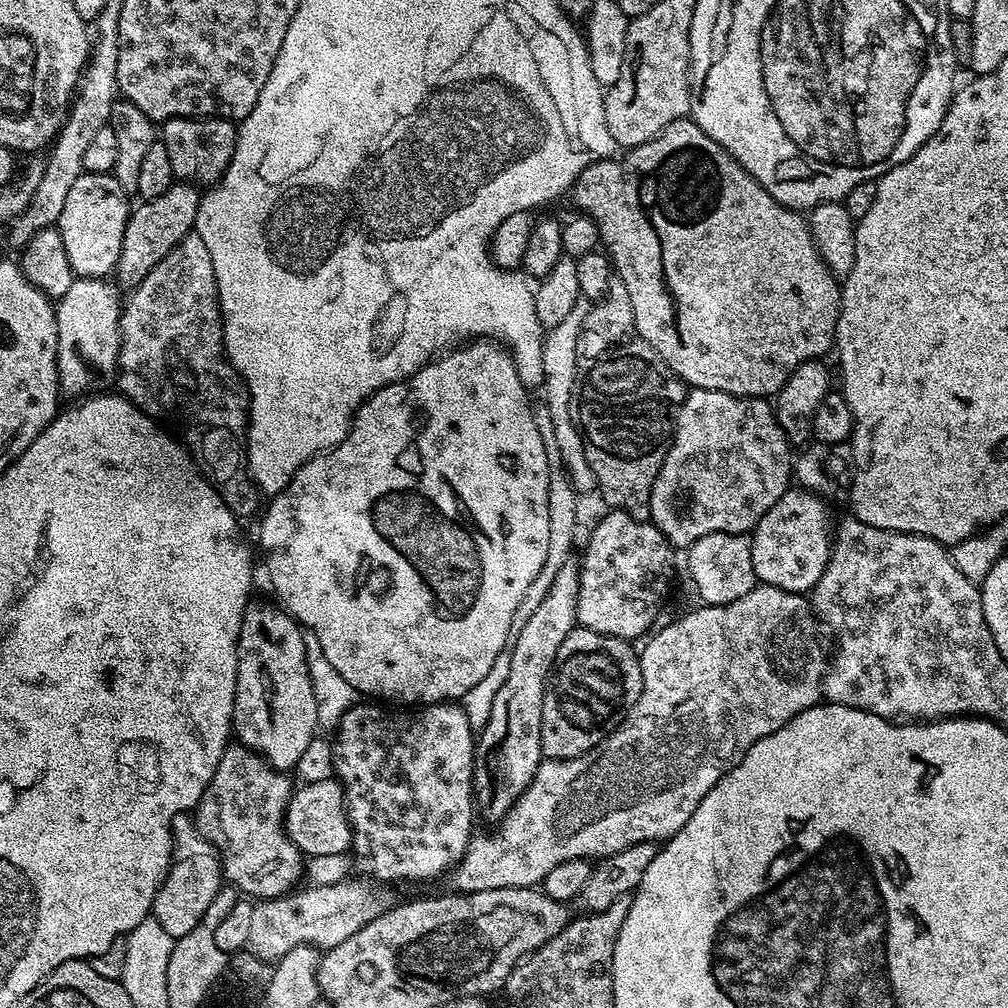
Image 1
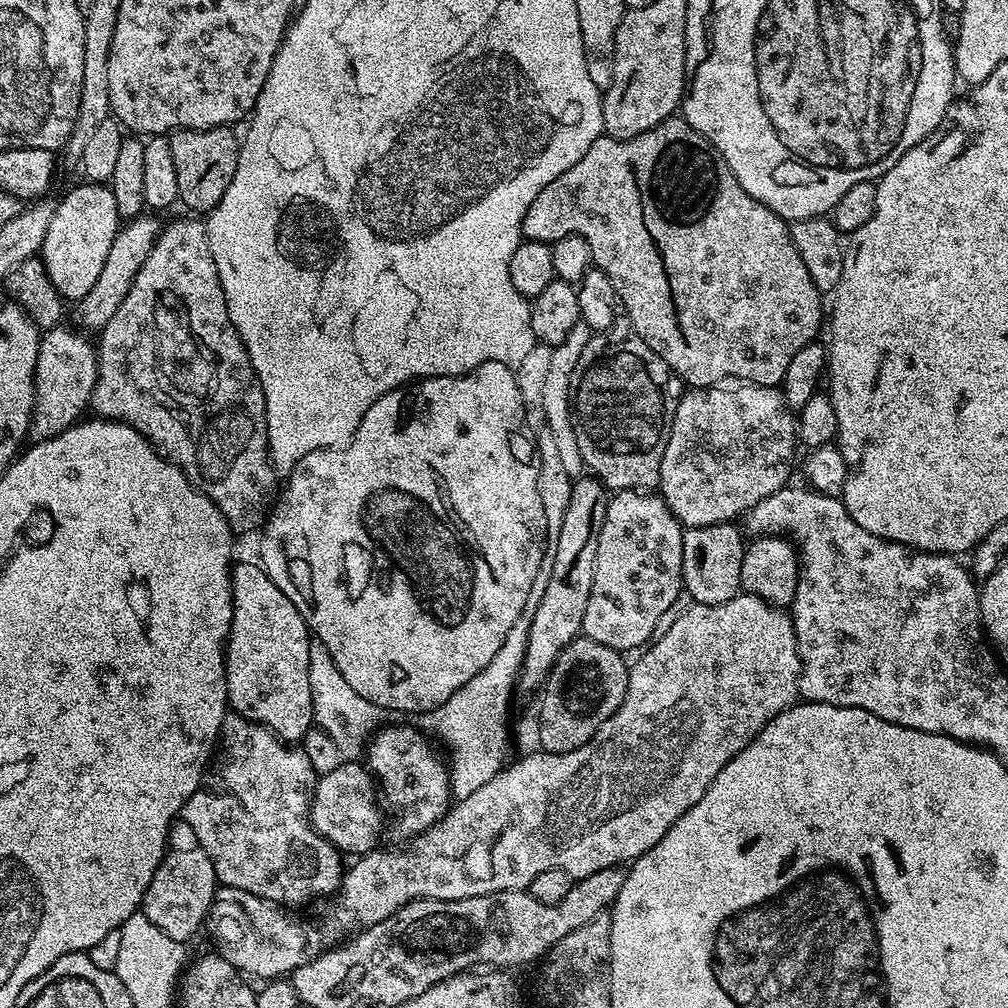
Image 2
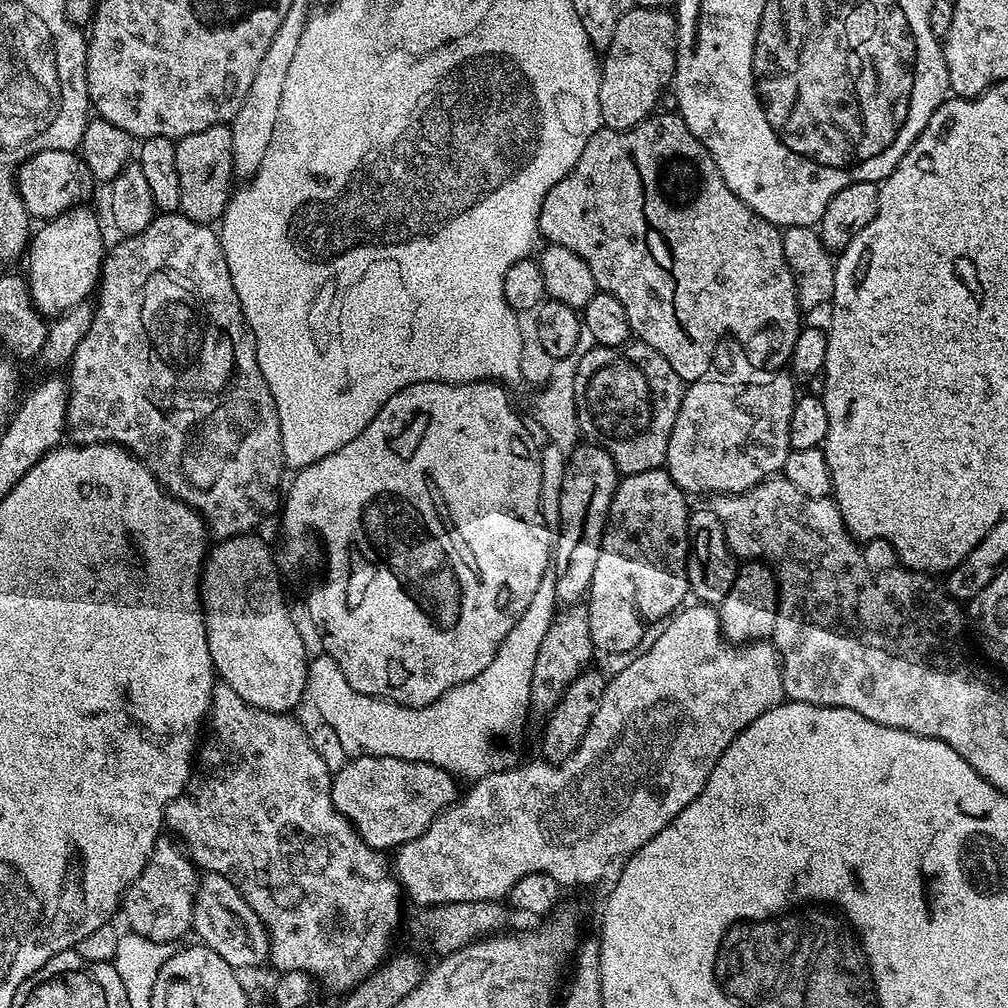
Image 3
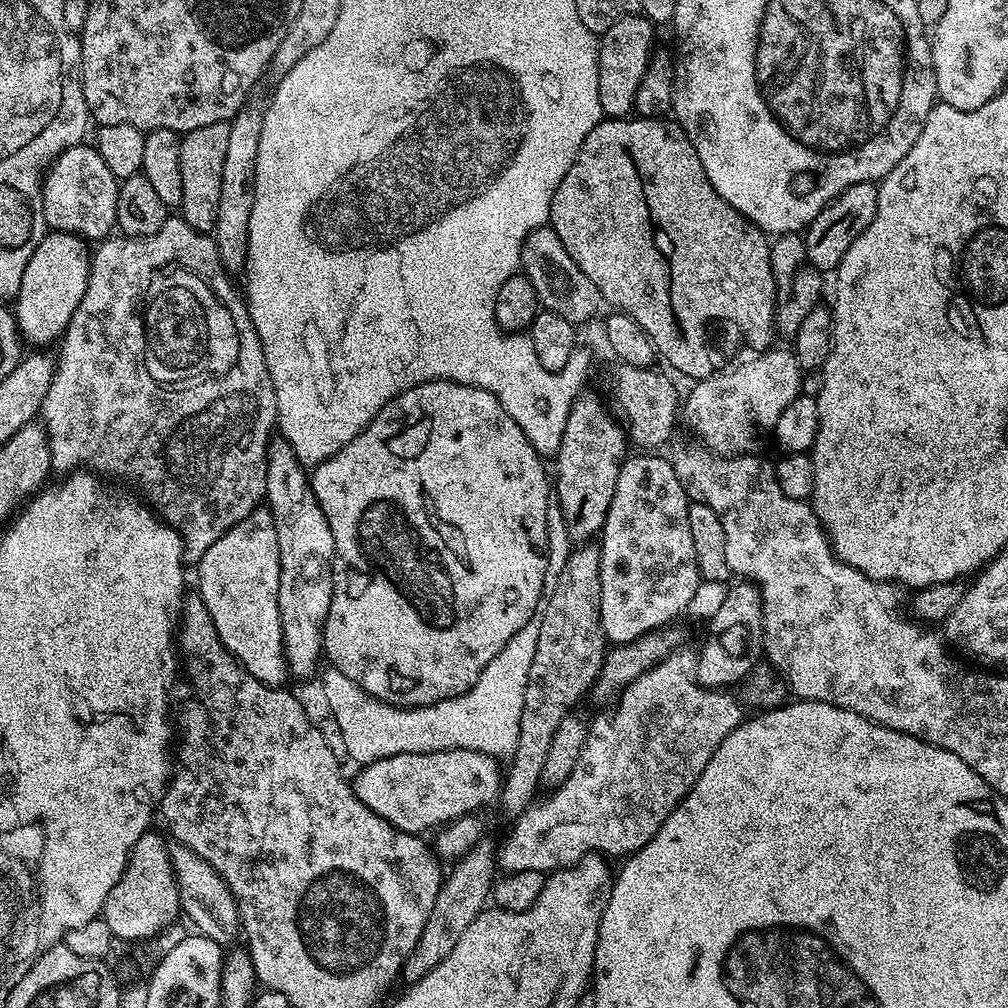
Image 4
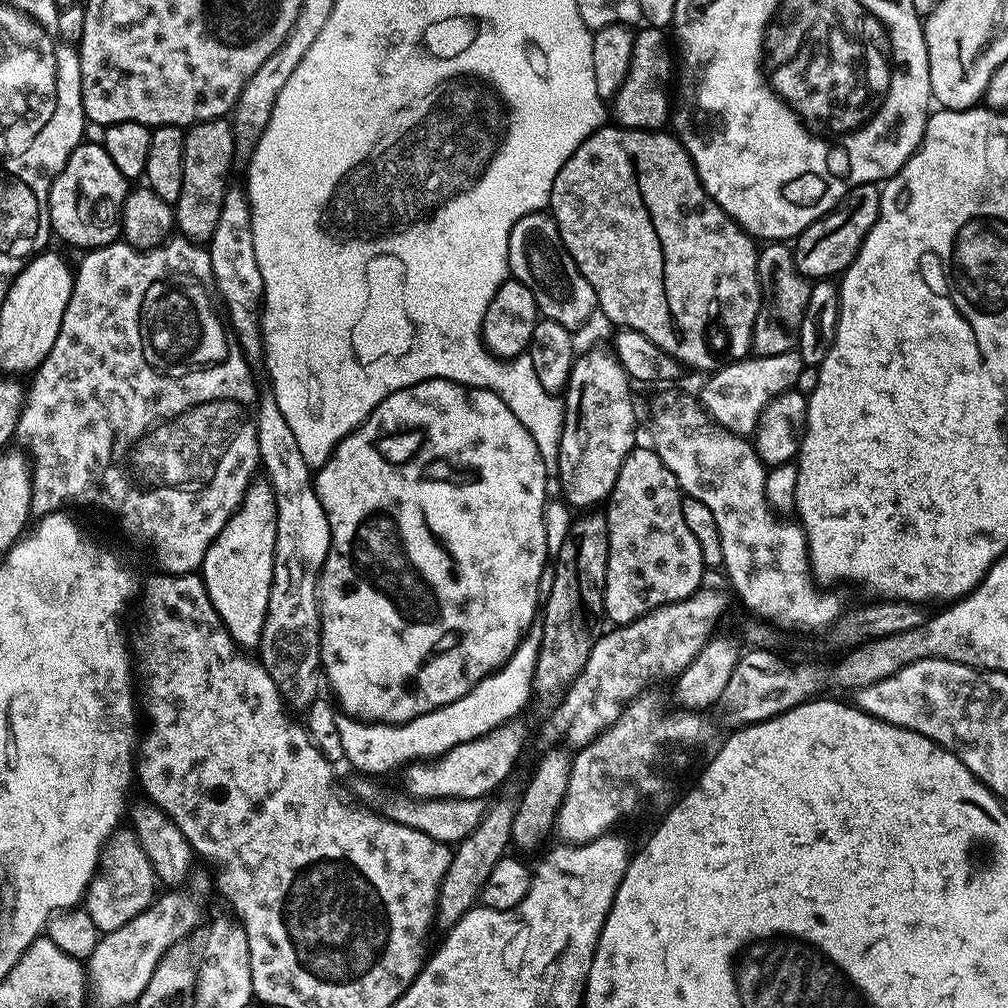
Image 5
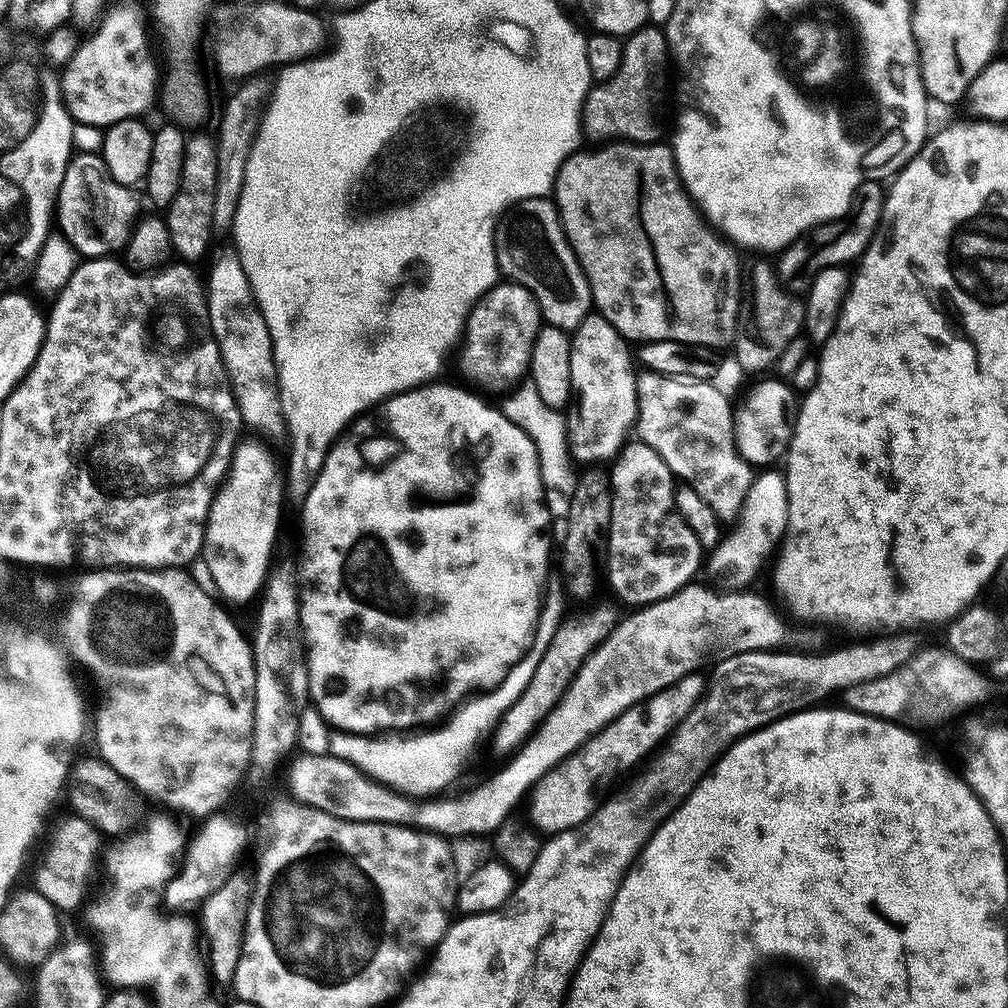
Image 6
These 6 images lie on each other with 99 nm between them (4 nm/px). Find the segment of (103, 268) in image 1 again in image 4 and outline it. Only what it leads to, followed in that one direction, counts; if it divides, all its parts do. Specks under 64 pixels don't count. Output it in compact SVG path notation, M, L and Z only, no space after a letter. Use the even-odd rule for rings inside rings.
M52 230L45 235L38 250L34 250L22 274L20 291L14 297L20 335L29 345L48 346L51 340L56 342L63 337L74 310L78 310L78 302L82 302L82 294L86 294L90 263L90 248L87 247L81 236Z

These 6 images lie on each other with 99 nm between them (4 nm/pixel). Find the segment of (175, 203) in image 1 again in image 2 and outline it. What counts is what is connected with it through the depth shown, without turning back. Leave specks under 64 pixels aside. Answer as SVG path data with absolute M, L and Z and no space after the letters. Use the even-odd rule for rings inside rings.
M141 214L127 221L117 232L114 242L110 242L110 254L106 254L106 262L98 274L98 279L94 281L94 286L90 286L90 291L82 299L75 301L74 324L77 329L88 334L99 333L100 329L106 326L106 322L114 318L118 306L122 306L122 298L126 298L142 262L146 262L154 242L160 236L161 221L158 222L148 215L152 214Z

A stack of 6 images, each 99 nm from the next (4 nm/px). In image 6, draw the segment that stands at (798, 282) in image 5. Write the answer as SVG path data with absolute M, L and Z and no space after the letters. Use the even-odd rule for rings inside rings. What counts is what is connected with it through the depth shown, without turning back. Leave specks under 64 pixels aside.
M760 258L757 259L760 260L757 262L756 265L752 268L752 273L747 273L746 276L746 292L748 295L748 292L750 295L752 295L752 305L747 305L746 311L743 313L742 319L736 329L736 338L734 341L734 349L736 348L736 364L738 367L741 368L744 372L760 372L756 374L764 374L767 372L764 372L767 370L768 367L771 366L771 364L775 365L777 361L779 361L780 355L786 350L786 346L790 346L790 342L795 336L801 335L801 333L804 332L804 301L803 299L797 298L793 293L789 292L787 288L784 287L783 284L780 283L780 277L776 274L776 269L773 267L771 263L767 264L767 259Z

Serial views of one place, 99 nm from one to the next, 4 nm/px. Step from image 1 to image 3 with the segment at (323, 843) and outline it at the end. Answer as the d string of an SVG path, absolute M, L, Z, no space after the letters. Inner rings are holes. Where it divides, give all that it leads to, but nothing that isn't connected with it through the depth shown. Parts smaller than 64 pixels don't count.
M378 755L355 756L333 773L331 800L376 851L388 852L425 832L434 818L456 802L459 784L451 772L417 760Z

